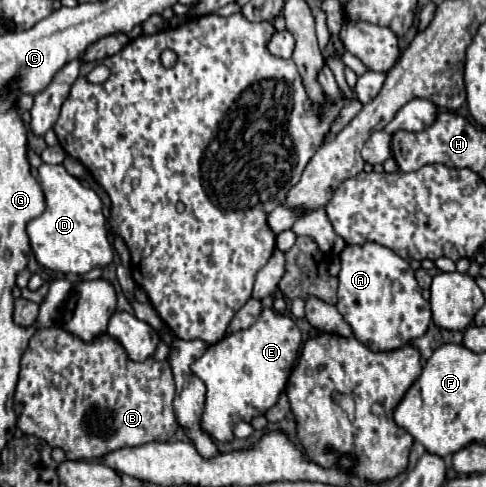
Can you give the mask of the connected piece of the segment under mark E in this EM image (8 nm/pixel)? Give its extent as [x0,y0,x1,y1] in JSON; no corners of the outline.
[192,309,302,441]

